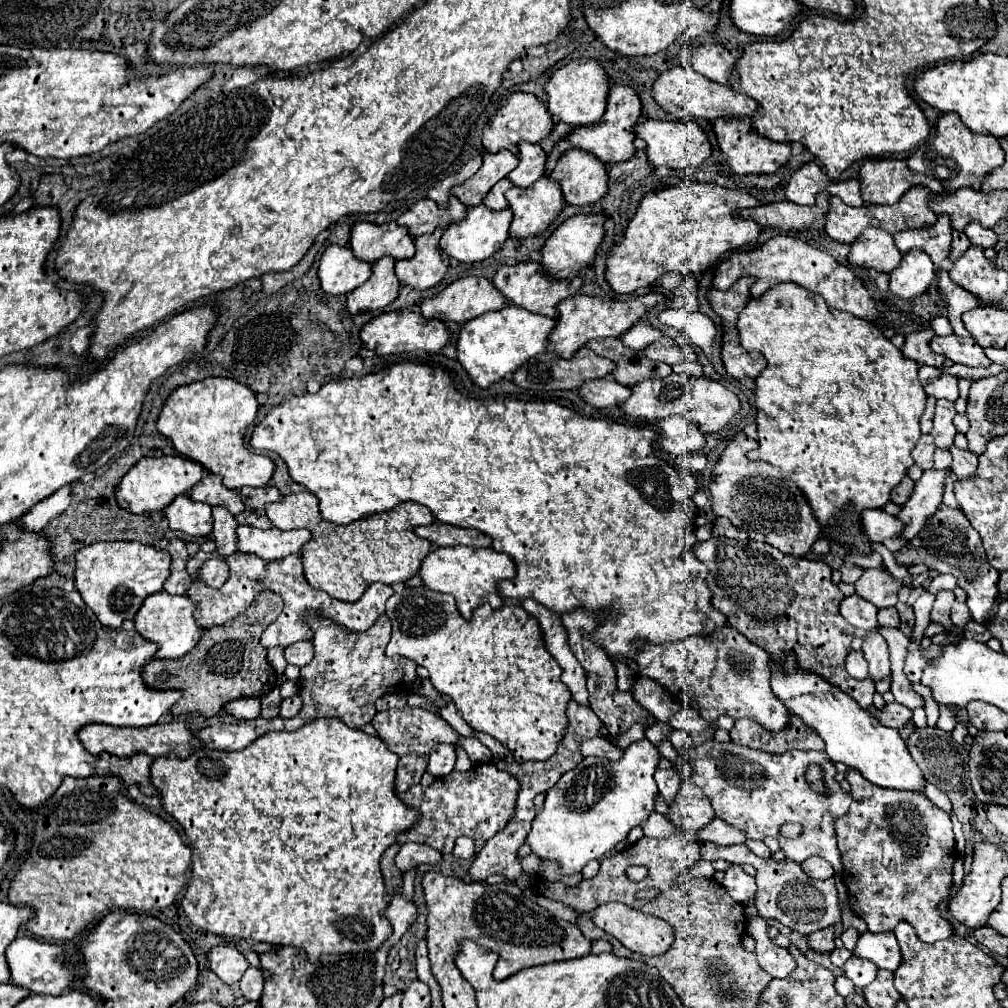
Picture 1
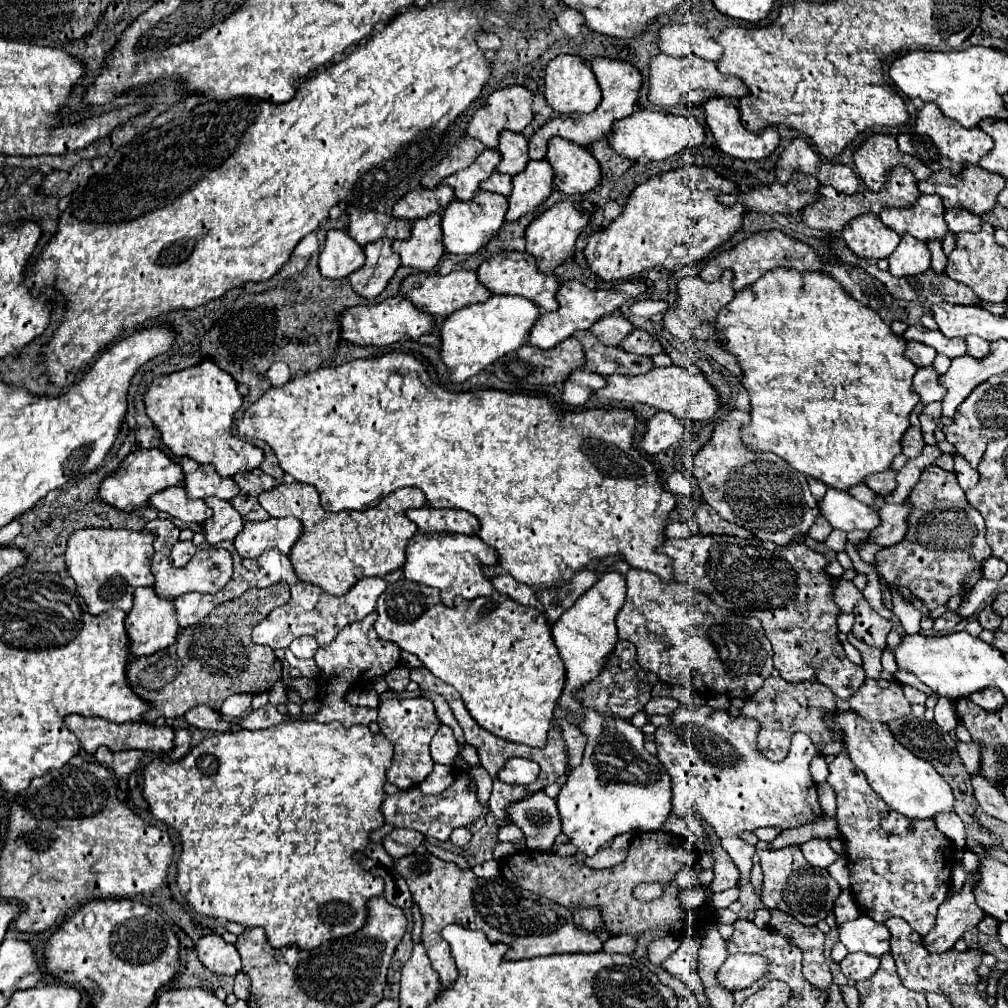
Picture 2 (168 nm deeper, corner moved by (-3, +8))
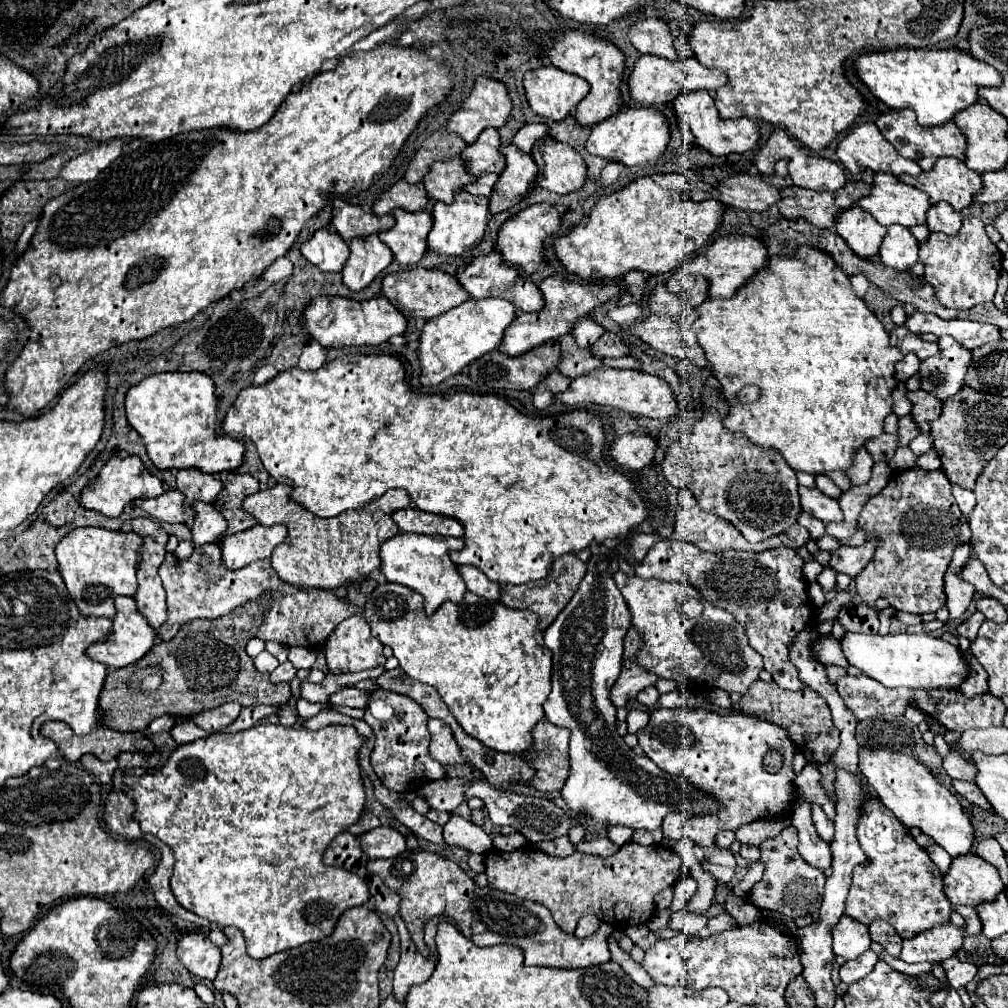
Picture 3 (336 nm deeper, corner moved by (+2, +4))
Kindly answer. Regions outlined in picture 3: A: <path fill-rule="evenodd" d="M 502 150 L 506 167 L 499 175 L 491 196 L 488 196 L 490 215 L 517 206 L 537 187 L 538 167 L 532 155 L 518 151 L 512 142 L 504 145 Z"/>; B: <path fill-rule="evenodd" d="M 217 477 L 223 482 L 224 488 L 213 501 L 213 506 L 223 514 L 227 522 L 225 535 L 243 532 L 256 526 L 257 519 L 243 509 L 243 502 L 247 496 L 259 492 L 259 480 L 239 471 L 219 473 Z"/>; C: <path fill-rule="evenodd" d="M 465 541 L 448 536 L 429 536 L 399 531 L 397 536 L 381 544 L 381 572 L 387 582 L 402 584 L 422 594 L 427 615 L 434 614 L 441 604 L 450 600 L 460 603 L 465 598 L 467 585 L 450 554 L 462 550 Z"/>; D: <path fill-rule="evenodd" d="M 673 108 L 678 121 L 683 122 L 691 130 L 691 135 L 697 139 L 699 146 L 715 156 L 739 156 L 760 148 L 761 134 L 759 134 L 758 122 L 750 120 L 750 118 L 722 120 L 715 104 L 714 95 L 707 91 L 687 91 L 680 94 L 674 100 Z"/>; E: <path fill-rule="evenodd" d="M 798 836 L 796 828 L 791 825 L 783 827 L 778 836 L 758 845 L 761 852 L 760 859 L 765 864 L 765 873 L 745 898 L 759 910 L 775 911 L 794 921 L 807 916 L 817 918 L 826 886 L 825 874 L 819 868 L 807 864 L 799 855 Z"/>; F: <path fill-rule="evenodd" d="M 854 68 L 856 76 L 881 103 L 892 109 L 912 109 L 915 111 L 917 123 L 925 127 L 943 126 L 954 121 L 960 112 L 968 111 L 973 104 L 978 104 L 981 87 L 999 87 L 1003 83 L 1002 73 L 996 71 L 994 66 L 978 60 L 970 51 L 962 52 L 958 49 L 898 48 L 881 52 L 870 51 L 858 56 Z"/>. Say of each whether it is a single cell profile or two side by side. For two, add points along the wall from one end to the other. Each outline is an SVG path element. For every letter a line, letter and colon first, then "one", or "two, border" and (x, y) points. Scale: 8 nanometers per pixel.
A: one
B: one
C: one
D: one
E: one
F: one

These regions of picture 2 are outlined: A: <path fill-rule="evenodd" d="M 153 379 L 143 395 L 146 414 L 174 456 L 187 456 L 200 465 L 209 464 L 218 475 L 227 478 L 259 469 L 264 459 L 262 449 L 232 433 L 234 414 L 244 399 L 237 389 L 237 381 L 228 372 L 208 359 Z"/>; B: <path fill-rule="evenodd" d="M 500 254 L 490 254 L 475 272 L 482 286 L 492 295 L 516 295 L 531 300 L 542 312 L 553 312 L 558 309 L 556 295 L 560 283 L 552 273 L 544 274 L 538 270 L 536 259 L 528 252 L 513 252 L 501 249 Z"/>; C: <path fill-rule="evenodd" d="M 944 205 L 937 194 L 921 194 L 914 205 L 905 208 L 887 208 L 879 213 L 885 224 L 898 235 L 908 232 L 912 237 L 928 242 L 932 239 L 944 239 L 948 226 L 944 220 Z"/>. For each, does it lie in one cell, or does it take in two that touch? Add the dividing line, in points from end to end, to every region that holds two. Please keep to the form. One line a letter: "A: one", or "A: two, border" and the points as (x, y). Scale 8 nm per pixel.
A: one
B: one
C: one

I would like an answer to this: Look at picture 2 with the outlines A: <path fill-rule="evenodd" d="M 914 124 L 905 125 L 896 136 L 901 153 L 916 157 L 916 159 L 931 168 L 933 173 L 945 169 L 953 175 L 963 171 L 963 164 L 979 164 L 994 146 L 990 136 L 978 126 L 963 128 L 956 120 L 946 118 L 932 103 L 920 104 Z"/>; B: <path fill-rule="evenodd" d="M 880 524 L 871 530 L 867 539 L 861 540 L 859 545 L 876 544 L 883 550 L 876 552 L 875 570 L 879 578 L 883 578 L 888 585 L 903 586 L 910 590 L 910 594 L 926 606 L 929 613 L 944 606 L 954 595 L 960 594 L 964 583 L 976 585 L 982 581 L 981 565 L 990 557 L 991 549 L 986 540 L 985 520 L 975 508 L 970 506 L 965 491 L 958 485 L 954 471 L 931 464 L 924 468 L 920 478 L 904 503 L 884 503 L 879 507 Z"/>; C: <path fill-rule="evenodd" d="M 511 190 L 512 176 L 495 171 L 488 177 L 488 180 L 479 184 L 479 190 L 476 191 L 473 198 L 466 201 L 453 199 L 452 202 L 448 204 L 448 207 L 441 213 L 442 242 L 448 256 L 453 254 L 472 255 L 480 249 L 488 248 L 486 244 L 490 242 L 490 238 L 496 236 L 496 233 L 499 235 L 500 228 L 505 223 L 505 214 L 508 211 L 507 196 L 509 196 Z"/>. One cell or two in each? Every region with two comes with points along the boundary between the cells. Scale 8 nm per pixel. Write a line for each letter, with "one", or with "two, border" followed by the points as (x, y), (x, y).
A: one
B: two, border (905, 501), (910, 511), (906, 519), (906, 530), (903, 538), (884, 548)
C: two, border (479, 189), (500, 193), (506, 197)

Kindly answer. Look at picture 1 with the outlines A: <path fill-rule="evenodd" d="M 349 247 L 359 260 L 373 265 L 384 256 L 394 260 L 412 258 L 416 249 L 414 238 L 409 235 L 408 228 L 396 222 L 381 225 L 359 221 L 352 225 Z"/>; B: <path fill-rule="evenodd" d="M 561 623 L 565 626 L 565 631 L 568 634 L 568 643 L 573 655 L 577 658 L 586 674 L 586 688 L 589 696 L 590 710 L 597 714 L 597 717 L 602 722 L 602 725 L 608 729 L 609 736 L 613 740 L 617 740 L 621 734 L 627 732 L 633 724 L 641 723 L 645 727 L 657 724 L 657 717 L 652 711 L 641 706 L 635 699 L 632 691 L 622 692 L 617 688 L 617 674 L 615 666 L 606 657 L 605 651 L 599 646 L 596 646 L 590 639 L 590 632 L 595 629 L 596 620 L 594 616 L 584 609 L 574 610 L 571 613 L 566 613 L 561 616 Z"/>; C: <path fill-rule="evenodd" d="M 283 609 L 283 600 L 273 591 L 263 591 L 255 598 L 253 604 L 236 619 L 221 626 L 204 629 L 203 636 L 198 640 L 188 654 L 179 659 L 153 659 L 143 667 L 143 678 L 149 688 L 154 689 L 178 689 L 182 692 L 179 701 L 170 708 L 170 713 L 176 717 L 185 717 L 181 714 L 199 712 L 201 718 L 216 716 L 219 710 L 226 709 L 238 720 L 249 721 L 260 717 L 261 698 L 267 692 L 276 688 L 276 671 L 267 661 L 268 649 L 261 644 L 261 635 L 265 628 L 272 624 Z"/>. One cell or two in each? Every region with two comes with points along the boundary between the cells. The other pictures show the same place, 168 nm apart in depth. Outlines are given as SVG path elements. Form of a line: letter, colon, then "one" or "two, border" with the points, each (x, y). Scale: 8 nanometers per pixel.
A: one
B: one
C: two, border (259, 699), (254, 696), (237, 697), (231, 699), (224, 707)

